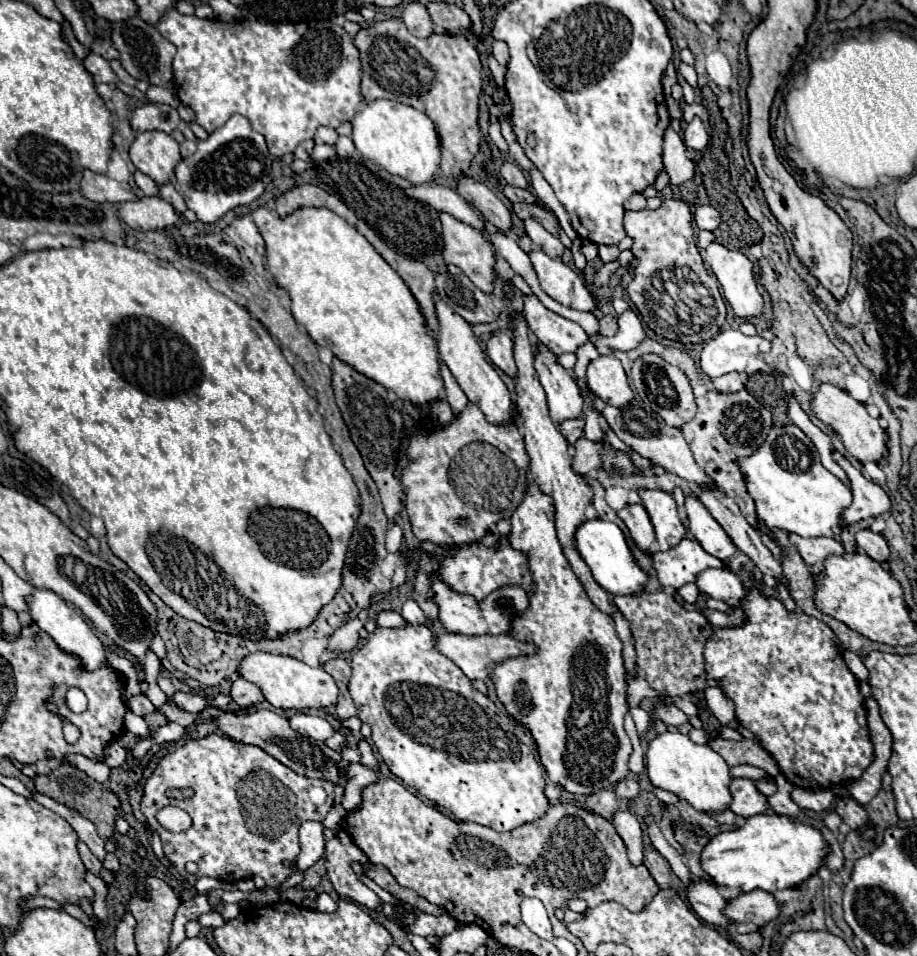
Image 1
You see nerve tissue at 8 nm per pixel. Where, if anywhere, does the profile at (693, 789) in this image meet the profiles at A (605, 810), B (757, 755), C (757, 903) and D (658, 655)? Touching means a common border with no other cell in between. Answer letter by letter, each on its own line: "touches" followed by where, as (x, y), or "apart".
A: apart
B: touches (711, 749)
C: apart
D: apart

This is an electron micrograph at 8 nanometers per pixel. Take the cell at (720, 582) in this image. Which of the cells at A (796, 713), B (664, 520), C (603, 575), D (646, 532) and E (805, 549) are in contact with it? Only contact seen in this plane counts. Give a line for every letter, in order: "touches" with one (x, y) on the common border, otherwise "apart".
A: touches (740, 599)
B: apart
C: apart
D: apart
E: apart

